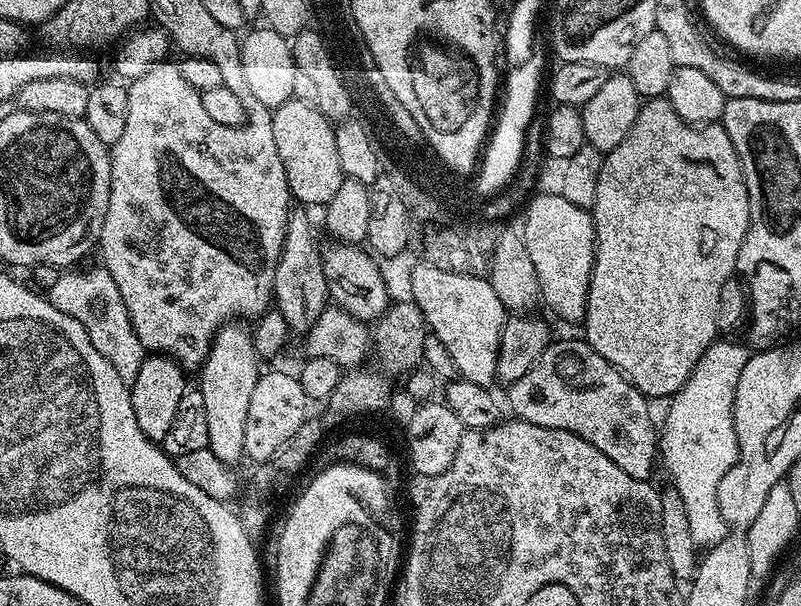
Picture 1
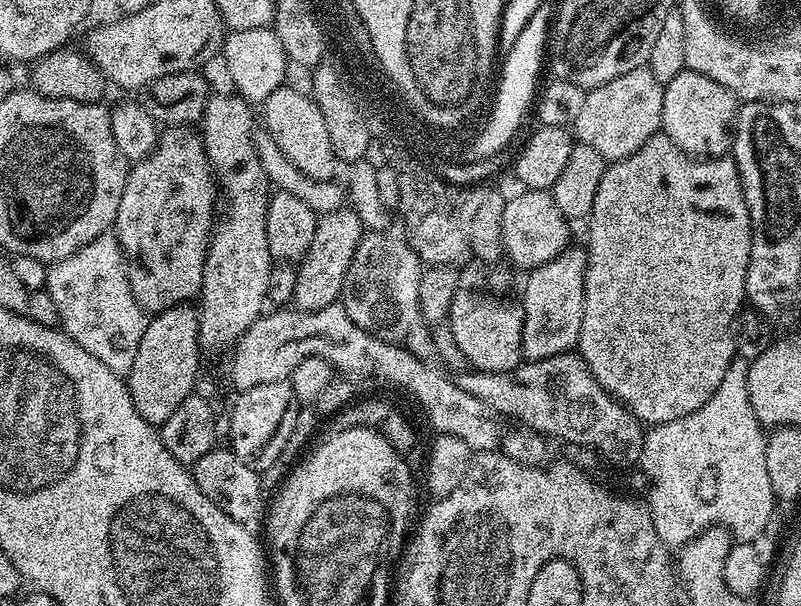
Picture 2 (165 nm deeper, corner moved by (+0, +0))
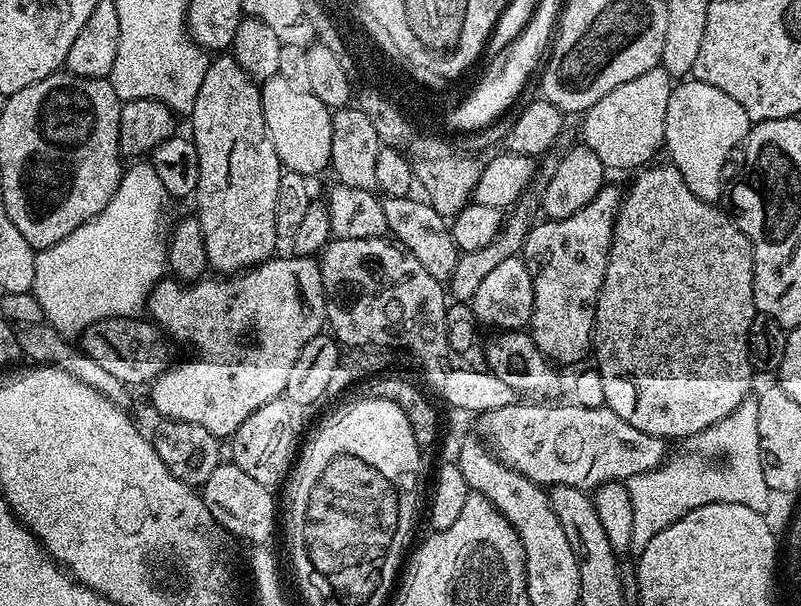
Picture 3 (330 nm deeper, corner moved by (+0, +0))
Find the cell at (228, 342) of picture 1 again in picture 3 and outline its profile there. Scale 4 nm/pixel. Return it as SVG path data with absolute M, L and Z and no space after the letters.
M220 54L209 63L206 78L198 89L198 98L190 113L192 132L190 139L196 147L194 179L196 191L196 211L194 216L200 221L202 238L205 239L208 267L220 274L239 274L273 259L272 251L278 247L274 226L274 202L278 202L278 182L282 165L270 142L266 130L266 118L262 114L260 84L238 66L231 54Z

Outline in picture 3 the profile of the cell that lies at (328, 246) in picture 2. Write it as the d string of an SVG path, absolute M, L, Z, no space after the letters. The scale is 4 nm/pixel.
M292 254L289 257L285 264L265 262L239 274L216 278L220 280L203 278L185 286L175 278L161 278L152 287L146 312L156 327L165 337L181 340L200 352L197 360L173 363L151 382L152 404L156 407L157 417L194 422L194 426L203 426L218 438L231 438L258 406L266 406L266 402L285 395L290 370L294 362L298 362L302 346L321 335L323 328L320 327L326 324L319 263L311 256Z

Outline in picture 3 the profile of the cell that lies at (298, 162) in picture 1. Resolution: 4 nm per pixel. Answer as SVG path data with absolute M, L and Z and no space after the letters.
M279 74L260 84L262 114L266 118L266 130L281 165L289 172L297 172L315 178L332 162L330 142L332 141L332 112L312 92L297 90Z

